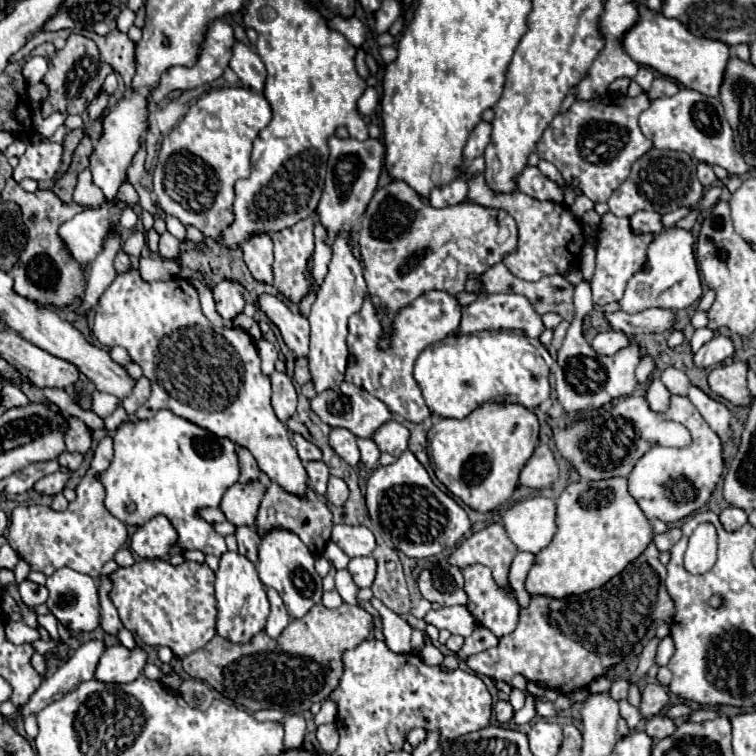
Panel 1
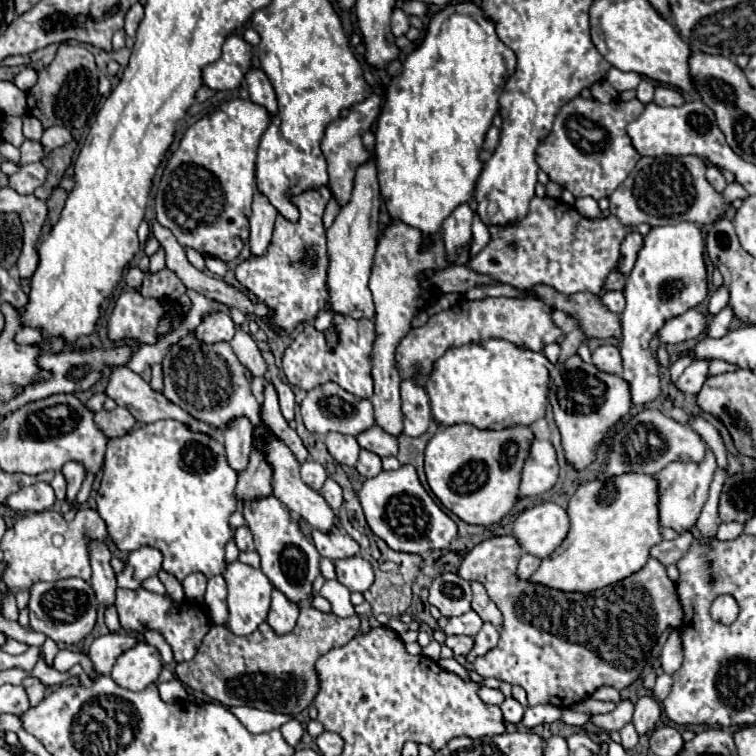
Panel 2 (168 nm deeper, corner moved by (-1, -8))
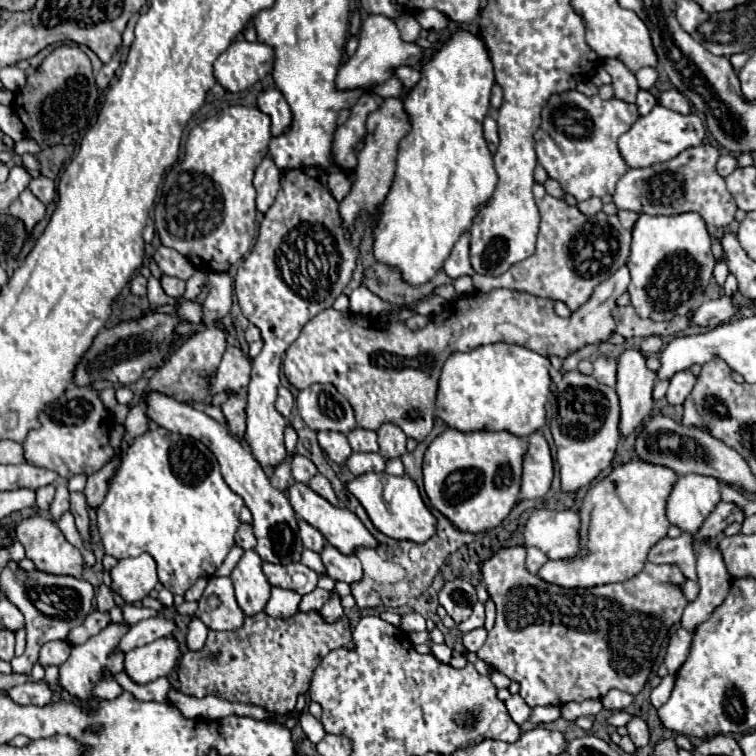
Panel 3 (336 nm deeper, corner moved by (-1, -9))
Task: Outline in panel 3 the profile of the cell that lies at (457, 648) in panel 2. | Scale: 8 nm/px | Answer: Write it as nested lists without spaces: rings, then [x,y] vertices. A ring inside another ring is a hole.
[[[485,628],[471,630],[471,632],[467,632],[467,634],[463,636],[463,646],[465,646],[467,652],[477,652],[477,650],[483,646],[485,638],[487,638],[487,630],[485,630]]]

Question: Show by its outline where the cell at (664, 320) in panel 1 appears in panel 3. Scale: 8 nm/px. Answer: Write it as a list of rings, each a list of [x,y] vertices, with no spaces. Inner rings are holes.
[[[721,296],[717,300],[705,300],[697,308],[691,310],[691,324],[703,326],[703,328],[715,328],[723,322],[729,322],[729,318],[737,312],[737,306],[731,298]]]

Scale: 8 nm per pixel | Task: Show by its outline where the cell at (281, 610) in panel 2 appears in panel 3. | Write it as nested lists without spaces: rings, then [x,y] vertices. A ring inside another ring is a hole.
[[[271,588],[271,600],[265,606],[265,614],[271,614],[271,618],[291,618],[299,610],[301,596],[293,590],[285,588]]]

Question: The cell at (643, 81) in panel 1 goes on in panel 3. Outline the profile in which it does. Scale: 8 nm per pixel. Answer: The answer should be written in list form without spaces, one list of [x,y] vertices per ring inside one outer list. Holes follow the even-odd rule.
[[[639,90],[635,104],[637,104],[637,108],[639,108],[639,114],[645,116],[645,114],[649,114],[651,108],[657,104],[657,98],[655,98],[649,90]]]

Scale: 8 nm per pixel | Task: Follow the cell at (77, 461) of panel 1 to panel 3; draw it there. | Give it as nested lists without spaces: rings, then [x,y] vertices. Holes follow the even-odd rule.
[[[53,484],[39,488],[39,490],[37,490],[37,508],[47,510],[47,508],[51,506],[53,498],[55,498],[55,486],[53,486]]]

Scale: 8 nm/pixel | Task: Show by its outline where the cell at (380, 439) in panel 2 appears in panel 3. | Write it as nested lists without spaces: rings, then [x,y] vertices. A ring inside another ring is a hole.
[[[355,428],[347,434],[347,438],[349,438],[353,452],[379,452],[379,442],[377,442],[375,430]]]

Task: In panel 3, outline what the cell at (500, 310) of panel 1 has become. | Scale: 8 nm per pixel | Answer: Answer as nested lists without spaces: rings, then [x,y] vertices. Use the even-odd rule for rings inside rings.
[[[621,266],[607,282],[601,282],[591,300],[585,302],[577,312],[573,312],[569,318],[559,318],[553,312],[553,302],[547,298],[537,298],[525,292],[517,290],[493,290],[487,294],[467,294],[459,296],[455,302],[451,302],[449,308],[445,308],[441,314],[431,316],[429,324],[421,330],[409,330],[403,322],[399,324],[385,324],[377,318],[367,318],[353,312],[337,312],[333,308],[327,308],[319,312],[311,322],[305,324],[299,338],[287,348],[285,360],[283,360],[283,372],[285,378],[297,388],[305,390],[311,384],[333,384],[353,406],[357,424],[361,428],[377,430],[383,422],[395,422],[401,426],[401,430],[421,442],[433,428],[435,418],[435,392],[437,392],[437,380],[443,368],[443,362],[457,350],[467,352],[475,350],[485,344],[495,342],[509,342],[525,346],[527,350],[533,350],[541,356],[559,356],[567,358],[575,350],[583,348],[585,344],[599,344],[607,340],[611,332],[615,332],[615,322],[611,318],[611,310],[615,306],[615,300],[627,290],[629,286],[629,268]]]

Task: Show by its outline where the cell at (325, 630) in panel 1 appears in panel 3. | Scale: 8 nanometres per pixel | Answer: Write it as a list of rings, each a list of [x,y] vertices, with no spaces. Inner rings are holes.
[[[259,612],[253,618],[245,618],[243,626],[231,632],[215,632],[209,630],[205,648],[199,652],[185,652],[181,656],[181,692],[203,698],[215,694],[229,702],[241,704],[257,704],[269,712],[287,714],[295,708],[297,696],[309,690],[311,674],[317,668],[319,660],[327,656],[335,648],[347,648],[351,644],[351,626],[349,618],[341,616],[335,622],[327,622],[319,612],[297,612],[287,620],[277,620]]]

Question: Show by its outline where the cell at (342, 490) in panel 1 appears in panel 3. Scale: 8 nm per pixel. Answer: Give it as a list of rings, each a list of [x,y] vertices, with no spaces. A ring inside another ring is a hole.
[[[323,474],[313,476],[311,482],[309,482],[309,488],[315,490],[317,494],[321,494],[325,500],[329,500],[333,506],[337,504],[337,496],[335,496],[335,492],[333,492],[333,486],[331,486],[331,482],[329,482]]]

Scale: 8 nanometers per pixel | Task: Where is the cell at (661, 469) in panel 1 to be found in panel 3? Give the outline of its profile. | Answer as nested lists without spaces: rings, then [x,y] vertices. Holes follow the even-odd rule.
[[[701,474],[677,476],[667,500],[667,520],[683,532],[697,534],[719,500],[719,482],[715,478]]]

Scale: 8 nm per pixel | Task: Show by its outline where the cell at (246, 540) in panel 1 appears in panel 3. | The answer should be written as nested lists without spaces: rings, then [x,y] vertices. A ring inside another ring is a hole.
[[[241,524],[237,534],[235,534],[235,544],[241,546],[243,550],[253,550],[255,548],[255,536],[253,536],[253,530],[251,530],[251,524]]]

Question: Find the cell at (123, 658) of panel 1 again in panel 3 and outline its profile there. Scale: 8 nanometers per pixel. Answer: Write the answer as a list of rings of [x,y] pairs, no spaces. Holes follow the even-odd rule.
[[[159,638],[141,648],[129,650],[125,654],[125,672],[127,676],[145,686],[161,676],[167,676],[179,658],[179,646],[173,638]]]

